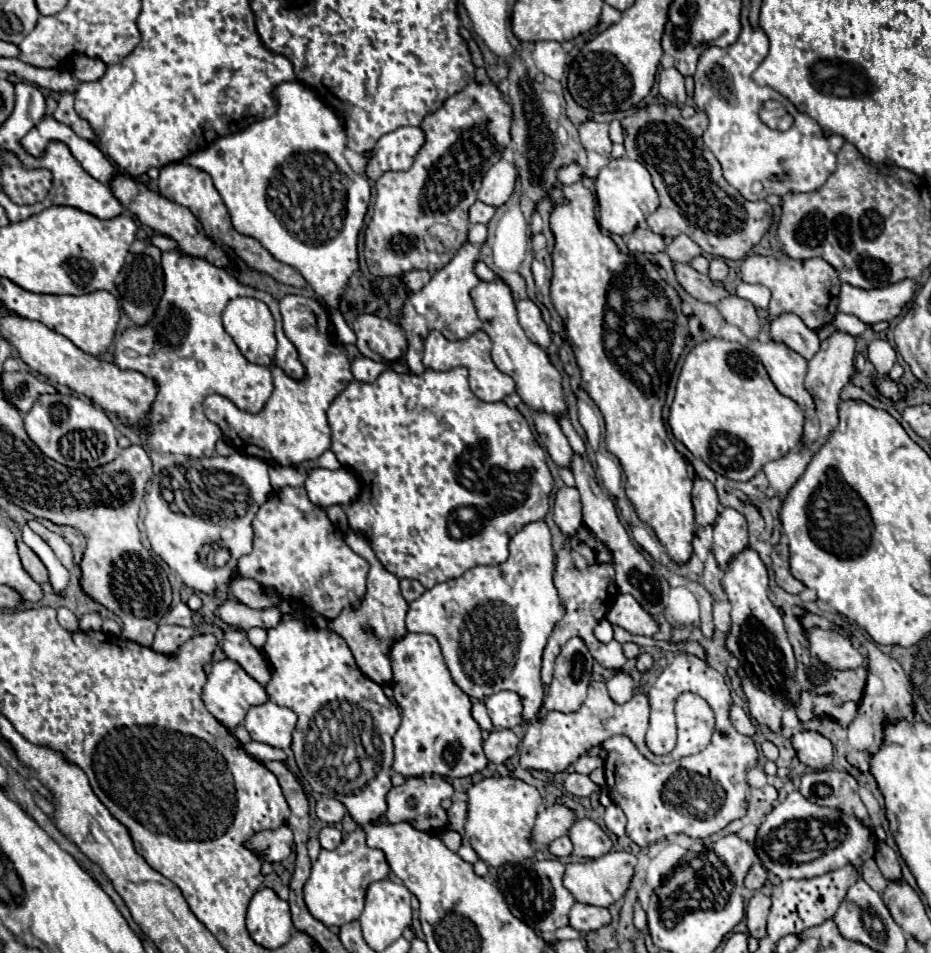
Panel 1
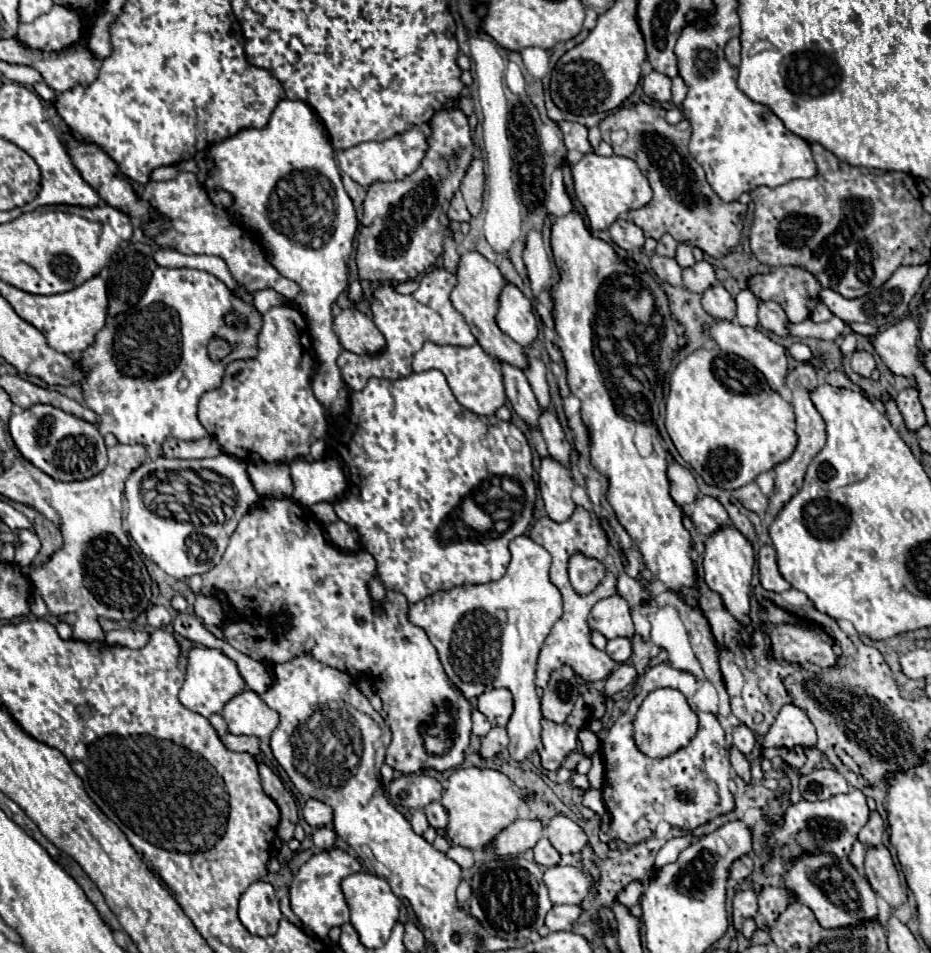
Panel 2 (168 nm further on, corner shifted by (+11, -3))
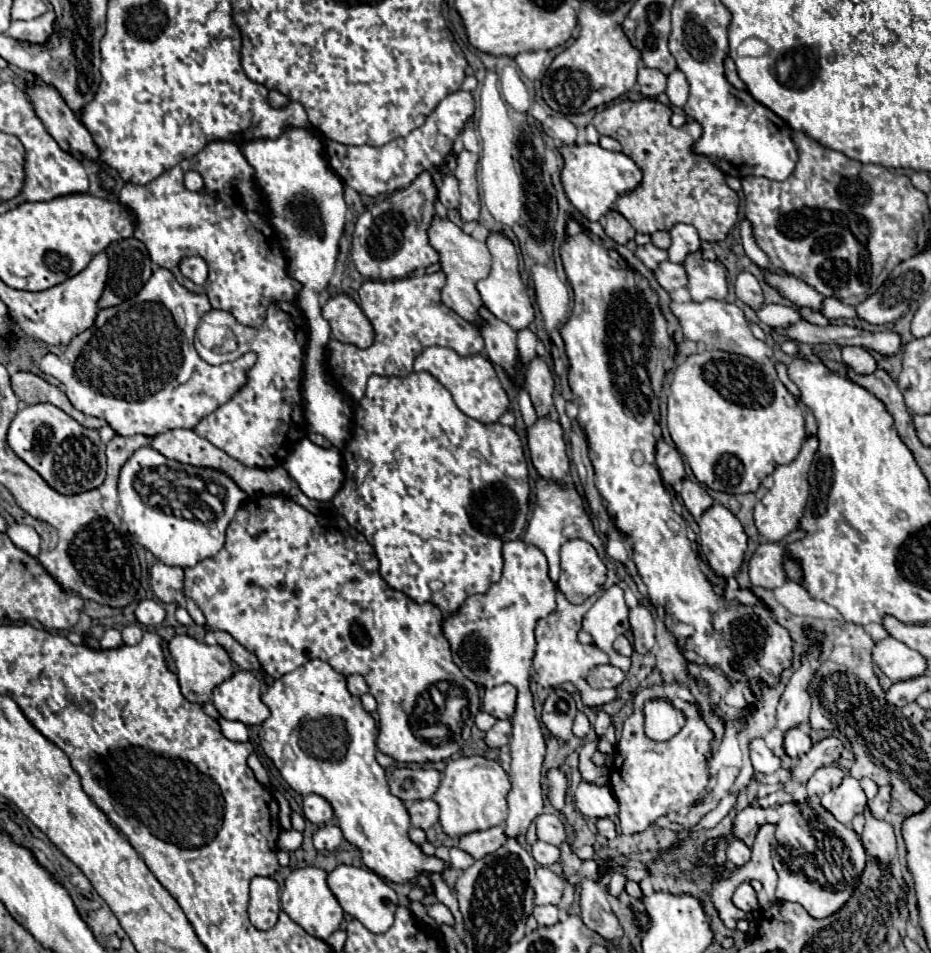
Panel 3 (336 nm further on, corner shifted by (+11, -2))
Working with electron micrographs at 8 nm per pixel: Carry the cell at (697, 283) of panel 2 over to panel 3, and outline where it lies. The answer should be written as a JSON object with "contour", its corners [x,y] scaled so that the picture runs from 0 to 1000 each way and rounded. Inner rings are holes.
{"contour":[[[721,274],[708,276],[708,280],[706,280],[706,284],[701,284],[701,289],[704,289],[706,297],[719,307],[723,307],[725,303],[738,299],[736,282],[731,278],[727,278],[727,276],[721,276]]]}

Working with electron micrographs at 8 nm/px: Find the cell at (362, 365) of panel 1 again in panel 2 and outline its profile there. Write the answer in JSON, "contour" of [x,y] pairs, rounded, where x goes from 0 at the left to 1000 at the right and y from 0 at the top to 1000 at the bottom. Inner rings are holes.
{"contour":[[[467,281],[465,285],[456,288],[450,302],[444,308],[431,311],[420,300],[411,298],[401,306],[401,338],[403,342],[416,353],[416,363],[407,371],[390,371],[377,374],[377,369],[368,367],[362,376],[366,386],[366,397],[377,409],[392,407],[396,397],[416,397],[426,399],[439,395],[441,388],[441,374],[454,363],[454,359],[463,357],[467,361],[487,361],[487,363],[506,363],[510,361],[510,353],[506,350],[499,334],[487,323],[482,315],[482,306],[491,300],[491,290],[478,281]]]}

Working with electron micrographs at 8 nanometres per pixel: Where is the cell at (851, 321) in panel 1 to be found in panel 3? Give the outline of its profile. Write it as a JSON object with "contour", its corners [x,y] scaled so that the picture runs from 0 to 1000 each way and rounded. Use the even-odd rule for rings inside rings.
{"contour":[[[832,318],[817,322],[817,326],[813,326],[813,333],[817,339],[822,339],[826,343],[845,343],[845,341],[852,341],[854,337],[860,335],[852,322],[832,320]]]}

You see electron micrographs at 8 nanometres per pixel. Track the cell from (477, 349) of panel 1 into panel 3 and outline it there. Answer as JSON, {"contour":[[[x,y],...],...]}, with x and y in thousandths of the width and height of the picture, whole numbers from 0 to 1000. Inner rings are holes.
{"contour":[[[461,364],[446,377],[446,389],[463,391],[484,414],[489,425],[506,440],[517,444],[534,444],[536,438],[547,429],[547,419],[536,402],[536,396],[521,373],[493,375],[487,366]]]}

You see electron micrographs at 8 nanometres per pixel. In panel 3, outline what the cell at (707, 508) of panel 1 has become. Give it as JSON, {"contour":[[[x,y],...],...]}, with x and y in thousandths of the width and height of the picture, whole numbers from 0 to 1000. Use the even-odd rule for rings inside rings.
{"contour":[[[712,461],[706,463],[704,484],[706,484],[710,501],[714,501],[712,503],[714,507],[723,509],[723,507],[736,503],[736,490],[734,490],[734,482],[731,482],[729,473],[723,467],[716,467]]]}

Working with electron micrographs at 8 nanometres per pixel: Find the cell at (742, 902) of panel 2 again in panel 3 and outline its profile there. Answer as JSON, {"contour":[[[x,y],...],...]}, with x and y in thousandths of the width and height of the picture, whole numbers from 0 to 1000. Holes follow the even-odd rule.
{"contour":[[[796,927],[789,937],[787,937],[787,948],[789,952],[794,952],[796,956],[811,956],[815,954],[815,948],[813,948],[813,937],[811,933],[807,931],[807,927]]]}

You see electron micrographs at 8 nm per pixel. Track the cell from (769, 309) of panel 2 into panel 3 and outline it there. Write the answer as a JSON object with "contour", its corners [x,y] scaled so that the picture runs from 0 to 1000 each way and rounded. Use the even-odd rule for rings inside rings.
{"contour":[[[794,286],[789,295],[789,307],[792,312],[802,318],[807,324],[817,324],[820,322],[820,307],[815,295],[807,286]]]}

